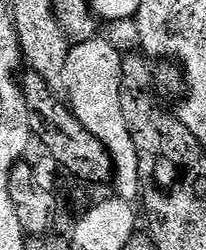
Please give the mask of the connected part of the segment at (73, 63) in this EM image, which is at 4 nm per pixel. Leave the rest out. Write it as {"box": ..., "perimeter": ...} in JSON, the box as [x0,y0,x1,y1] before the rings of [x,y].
{"box":[63,37,141,204],"perimeter":[[[97,37],[69,46],[68,56],[66,57],[66,69],[64,70],[63,94],[66,96],[66,102],[72,108],[73,113],[82,121],[102,145],[112,158],[112,169],[114,172],[115,194],[119,198],[126,200],[130,204],[135,204],[141,198],[140,174],[138,173],[138,153],[134,149],[134,141],[130,137],[130,129],[126,129],[126,117],[122,117],[122,101],[120,100],[120,74],[122,73],[122,51],[119,51],[112,43],[107,43],[103,37]]]}

